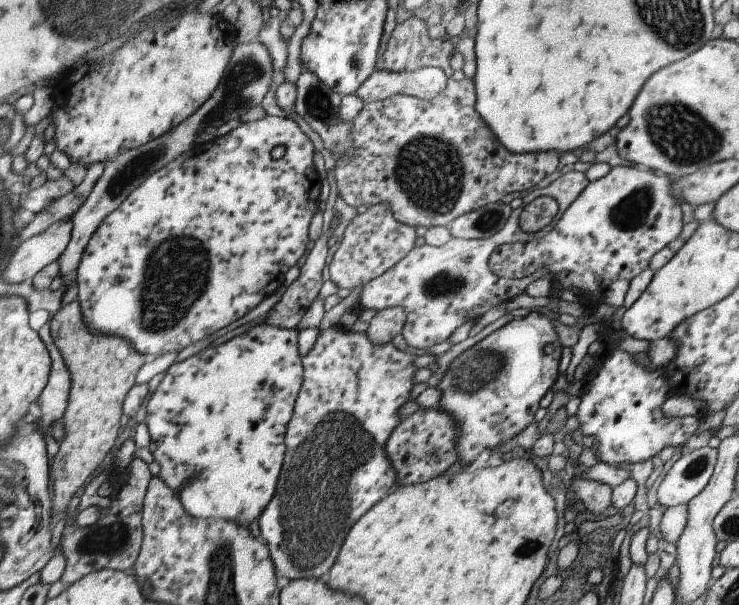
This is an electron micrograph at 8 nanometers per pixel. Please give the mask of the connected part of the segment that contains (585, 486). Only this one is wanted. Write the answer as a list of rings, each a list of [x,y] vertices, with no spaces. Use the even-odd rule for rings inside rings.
[[[578,477],[574,480],[571,490],[575,492],[577,499],[594,514],[602,514],[612,504],[612,486],[596,482],[594,478]]]

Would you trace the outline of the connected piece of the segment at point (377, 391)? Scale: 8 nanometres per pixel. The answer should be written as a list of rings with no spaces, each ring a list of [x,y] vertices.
[[[335,326],[319,334],[314,348],[310,350],[307,356],[302,358],[303,384],[285,435],[284,465],[280,472],[276,493],[258,519],[260,534],[262,538],[264,538],[264,542],[268,544],[270,558],[272,558],[275,570],[280,572],[282,576],[290,578],[290,580],[294,580],[294,578],[325,578],[332,568],[342,544],[344,544],[344,539],[348,531],[368,510],[378,502],[381,502],[380,500],[382,500],[384,496],[387,496],[386,493],[395,484],[395,471],[389,459],[386,457],[384,448],[390,434],[398,427],[399,422],[402,420],[402,418],[398,416],[398,410],[408,401],[414,385],[412,376],[418,370],[413,364],[417,356],[410,354],[409,350],[410,348],[408,348],[407,351],[400,351],[396,349],[391,342],[386,345],[375,346],[367,340],[365,332],[354,333],[351,330],[348,331],[340,326]]]

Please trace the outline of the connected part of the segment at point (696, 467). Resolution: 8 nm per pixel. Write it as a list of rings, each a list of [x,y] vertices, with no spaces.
[[[700,448],[682,455],[658,486],[658,502],[664,506],[687,504],[708,485],[717,462],[717,450]]]

